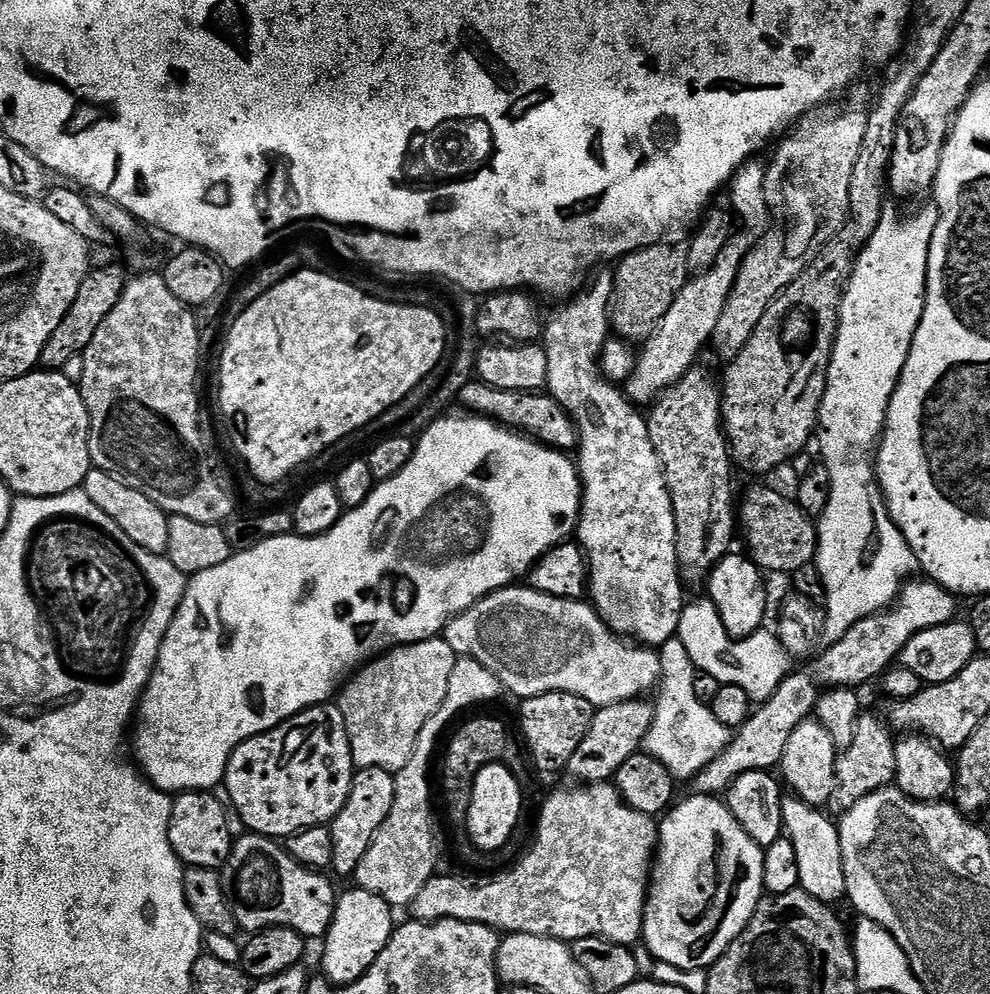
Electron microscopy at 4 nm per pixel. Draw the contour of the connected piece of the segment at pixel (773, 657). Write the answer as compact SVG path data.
M711 599L696 600L685 607L680 616L678 641L686 655L692 659L693 669L714 674L718 682L742 686L754 702L769 700L778 686L790 674L790 653L780 643L779 636L772 630L761 630L739 638L731 636L722 622L720 612Z

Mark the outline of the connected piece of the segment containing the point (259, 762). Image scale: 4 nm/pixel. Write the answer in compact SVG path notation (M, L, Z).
M329 702L316 704L282 721L269 732L252 736L242 742L228 759L228 770L222 782L229 788L233 804L249 833L271 838L287 838L296 832L305 832L307 828L331 825L332 819L342 810L350 794L353 775L352 751L350 738L346 734L344 715L339 706Z

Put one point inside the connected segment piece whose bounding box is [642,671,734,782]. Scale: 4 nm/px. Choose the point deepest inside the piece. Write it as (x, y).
(684, 735)

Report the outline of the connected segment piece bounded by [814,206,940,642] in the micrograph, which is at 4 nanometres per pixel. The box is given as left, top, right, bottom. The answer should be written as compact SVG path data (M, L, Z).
M935 206L922 209L917 216L886 214L856 257L848 275L848 284L844 287L840 325L832 347L818 421L820 452L824 455L821 456L822 462L830 470L830 502L826 502L826 510L818 517L814 563L826 586L823 639L828 642L842 638L854 622L884 611L900 595L900 589L918 568L916 556L902 530L898 530L888 513L884 492L876 477L874 453L880 442L880 433L884 431L890 398L898 386L914 334L922 322L924 298L928 291L930 242L939 221L940 209Z

